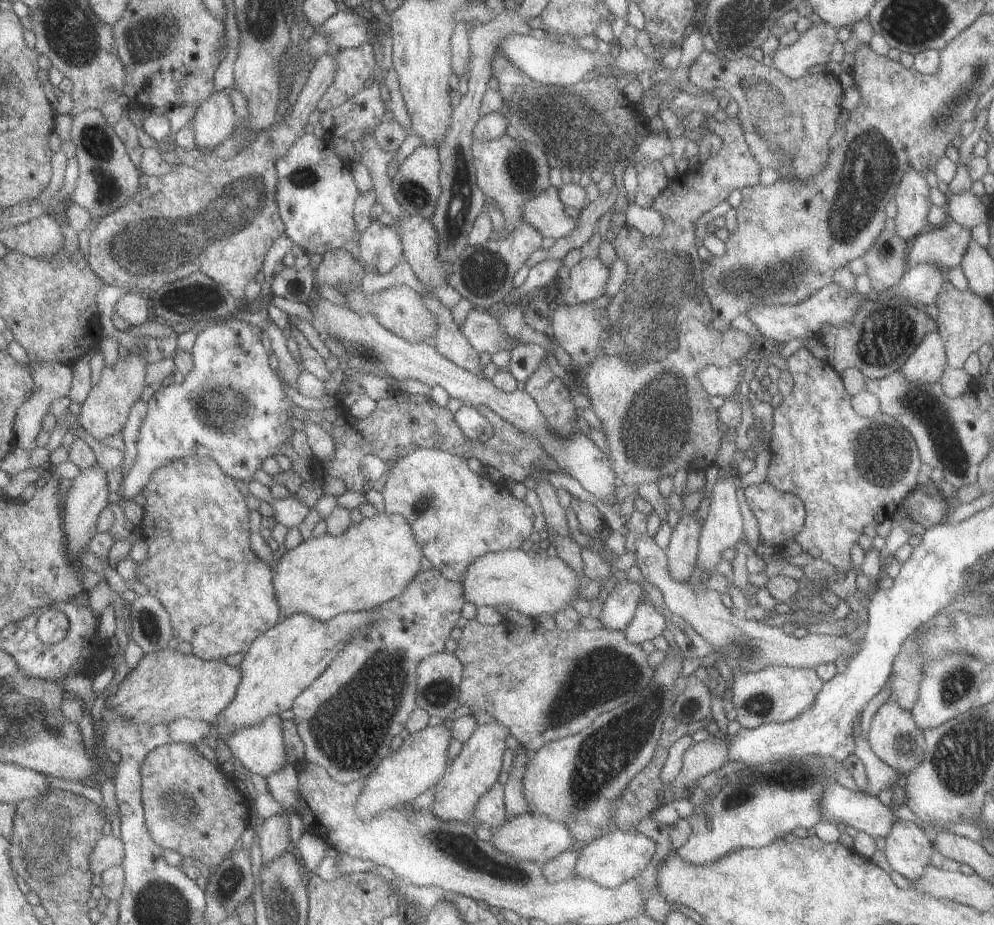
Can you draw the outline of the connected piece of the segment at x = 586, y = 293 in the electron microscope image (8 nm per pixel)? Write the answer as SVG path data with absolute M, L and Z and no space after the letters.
M598 258L582 259L576 266L570 268L568 278L557 277L557 291L556 298L550 298L553 306L559 304L578 305L583 303L594 302L595 299L602 297L605 294L607 281L610 275L610 267L605 263L599 261Z

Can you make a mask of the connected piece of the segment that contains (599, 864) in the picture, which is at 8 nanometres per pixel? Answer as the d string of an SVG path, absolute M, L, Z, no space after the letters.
M614 828L610 833L590 841L578 851L573 876L593 880L603 887L616 888L640 875L655 855L656 848L655 841L642 833Z

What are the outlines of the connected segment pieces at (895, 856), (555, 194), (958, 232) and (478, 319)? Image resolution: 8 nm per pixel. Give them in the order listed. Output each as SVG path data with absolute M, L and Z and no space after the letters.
M897 819L885 837L884 854L894 872L909 881L920 878L930 865L933 844L914 822Z
M550 185L524 204L524 221L540 235L560 239L572 232L579 223L578 217L571 217L564 211L559 199L559 190Z
M947 219L940 226L929 227L908 242L907 266L928 262L948 272L961 265L972 241L970 228Z
M470 310L462 325L469 344L480 353L494 355L501 351L512 352L519 344L505 334L497 317L489 310Z

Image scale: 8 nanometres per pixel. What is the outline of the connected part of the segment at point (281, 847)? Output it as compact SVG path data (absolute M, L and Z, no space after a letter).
M279 814L267 818L259 832L264 865L295 847L290 832L290 820L286 815Z

